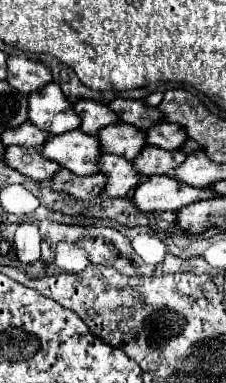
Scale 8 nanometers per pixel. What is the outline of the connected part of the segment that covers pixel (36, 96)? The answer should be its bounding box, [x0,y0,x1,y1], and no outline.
[29,83,81,135]

